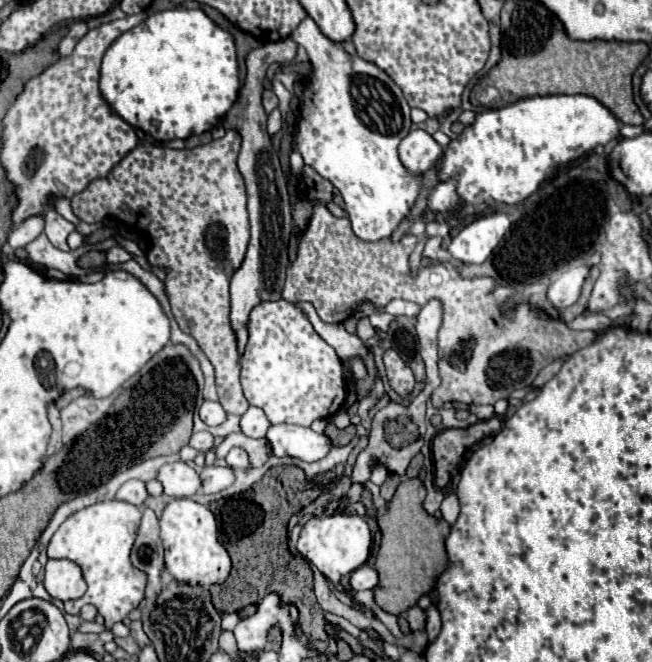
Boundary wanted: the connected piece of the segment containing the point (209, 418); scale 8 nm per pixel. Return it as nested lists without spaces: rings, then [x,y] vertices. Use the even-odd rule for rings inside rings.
[[[205,401],[205,403],[201,405],[201,409],[199,409],[199,415],[201,415],[201,419],[203,419],[207,425],[221,425],[221,423],[225,423],[225,419],[227,419],[225,409],[223,409],[221,403],[217,403],[217,401]]]

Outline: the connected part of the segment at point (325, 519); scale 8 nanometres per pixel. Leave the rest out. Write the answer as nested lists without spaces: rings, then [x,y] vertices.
[[[337,511],[333,515],[311,517],[303,525],[297,541],[299,555],[309,563],[313,563],[333,583],[339,583],[343,575],[349,575],[357,567],[361,567],[367,561],[369,547],[371,547],[371,531],[367,519],[361,515],[345,515],[343,511]]]

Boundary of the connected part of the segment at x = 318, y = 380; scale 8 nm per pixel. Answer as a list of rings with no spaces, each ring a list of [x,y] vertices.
[[[285,299],[261,301],[257,307],[253,307],[249,315],[247,331],[249,331],[249,341],[241,357],[243,393],[249,405],[261,407],[273,425],[295,423],[295,425],[309,427],[315,419],[329,419],[331,415],[335,415],[335,411],[341,409],[345,401],[341,359],[337,357],[335,349],[317,335],[307,315],[295,303]]]

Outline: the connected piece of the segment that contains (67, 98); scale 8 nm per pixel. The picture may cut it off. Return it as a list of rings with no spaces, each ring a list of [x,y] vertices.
[[[147,13],[129,15],[91,29],[73,55],[59,59],[41,75],[27,81],[25,91],[9,107],[3,119],[1,163],[17,191],[19,205],[13,211],[13,223],[43,213],[49,195],[71,199],[85,183],[107,175],[117,159],[123,159],[142,143],[135,129],[123,121],[99,91],[99,67],[107,47],[125,31],[143,23]]]

